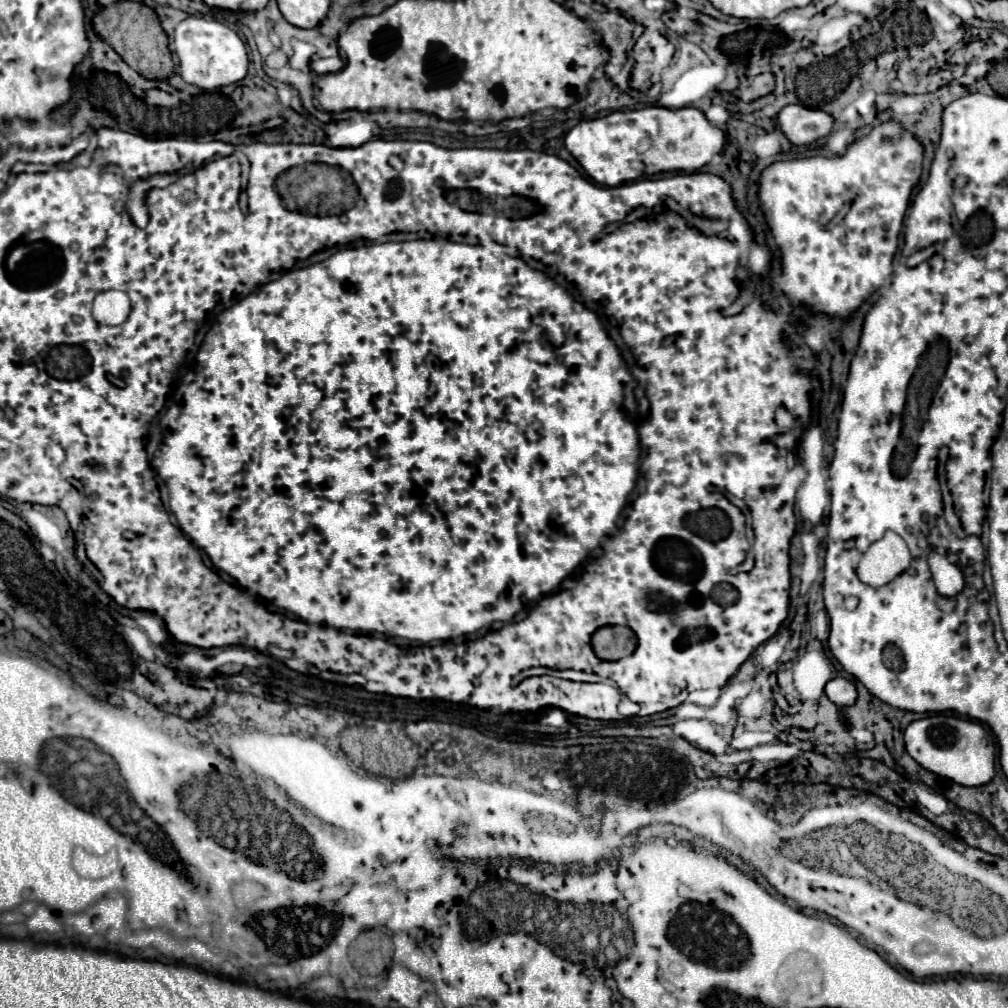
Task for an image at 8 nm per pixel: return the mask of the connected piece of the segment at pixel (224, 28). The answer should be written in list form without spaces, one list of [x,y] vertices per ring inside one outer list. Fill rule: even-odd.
[[[208,14],[190,15],[178,23],[174,33],[174,51],[178,55],[178,73],[184,83],[214,91],[224,85],[232,85],[246,77],[248,53],[236,31],[224,21]]]

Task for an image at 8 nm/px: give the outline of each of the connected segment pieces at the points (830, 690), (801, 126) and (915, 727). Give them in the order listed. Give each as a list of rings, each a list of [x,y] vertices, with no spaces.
[[[836,677],[836,679],[828,681],[824,693],[826,693],[826,697],[828,697],[834,705],[842,705],[842,707],[854,705],[856,695],[858,695],[854,683],[848,681],[848,679],[844,679],[844,677]]]
[[[786,105],[778,111],[776,125],[792,145],[802,147],[826,137],[834,127],[834,117],[820,109]]]
[[[934,713],[912,721],[904,731],[904,741],[912,759],[916,759],[924,769],[952,779],[954,783],[978,787],[994,777],[994,741],[976,721],[948,713]]]

